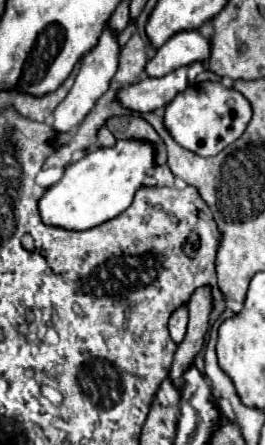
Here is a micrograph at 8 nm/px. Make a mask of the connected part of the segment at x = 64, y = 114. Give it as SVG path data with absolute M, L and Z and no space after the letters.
M106 27L104 33L98 39L98 45L82 57L80 71L76 75L74 87L70 89L68 97L54 109L54 131L56 133L60 133L60 135L74 133L78 129L78 125L84 121L84 117L90 113L90 109L96 105L96 101L108 91L110 81L112 81L112 77L116 75L116 69L118 69L118 53L120 53L120 47L116 43L116 37Z

